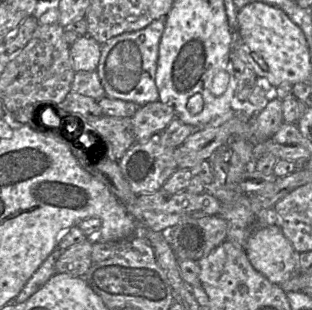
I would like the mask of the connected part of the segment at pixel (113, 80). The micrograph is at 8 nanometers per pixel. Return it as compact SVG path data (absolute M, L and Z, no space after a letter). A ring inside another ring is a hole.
M165 18L154 20L141 30L120 34L101 44L101 56L96 71L106 97L133 102L139 106L159 100L155 78Z

